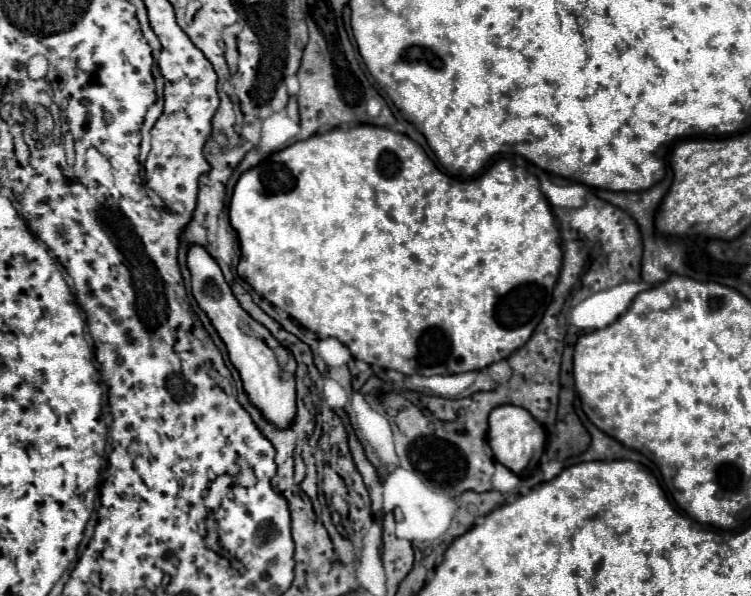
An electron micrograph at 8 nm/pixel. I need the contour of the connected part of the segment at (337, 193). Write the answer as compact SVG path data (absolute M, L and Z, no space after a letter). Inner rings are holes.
M377 125L331 129L327 133L311 135L305 141L297 141L281 151L275 151L259 165L245 171L237 181L229 203L231 227L237 231L237 237L241 235L241 261L237 265L237 273L259 295L267 297L275 307L287 311L319 339L339 339L355 359L361 359L369 365L395 369L405 375L453 375L485 369L495 361L507 359L511 351L523 347L523 343L527 343L533 329L541 321L547 305L551 303L553 283L559 277L563 257L551 205L539 187L539 179L525 167L515 165L511 159L503 157L495 161L477 179L459 181L441 173L419 143L411 139L407 147L399 147L399 139L409 137ZM387 151L399 151L399 159L395 159L395 163L387 163Z

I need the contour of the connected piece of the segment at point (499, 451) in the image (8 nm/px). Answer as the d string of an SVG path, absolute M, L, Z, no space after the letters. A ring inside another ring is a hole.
M499 405L491 411L489 415L489 431L487 431L487 441L489 447L493 449L495 459L505 465L507 469L511 469L517 475L523 475L527 469L535 469L535 467L527 467L529 461L533 465L537 465L539 457L543 455L543 447L545 447L545 429L541 427L541 423L537 423L533 419L533 415L529 411L525 411L523 407L517 405Z

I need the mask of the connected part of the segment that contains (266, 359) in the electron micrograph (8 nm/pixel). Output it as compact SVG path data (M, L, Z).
M191 245L187 253L187 267L191 269L191 293L199 307L207 313L219 337L227 345L229 359L237 367L243 387L249 393L255 407L261 409L263 417L275 423L279 429L291 425L295 417L295 359L261 323L257 323L235 299L227 285L221 267L201 245Z

